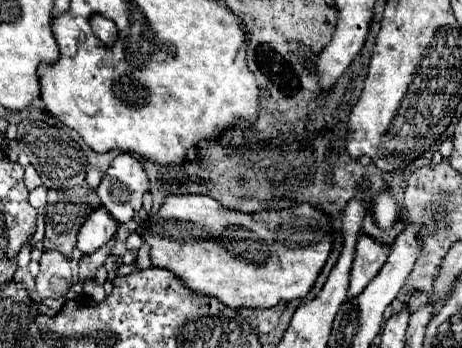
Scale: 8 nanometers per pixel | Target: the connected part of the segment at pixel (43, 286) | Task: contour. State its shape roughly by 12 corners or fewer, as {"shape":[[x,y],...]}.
{"shape":[[56,248],[40,258],[36,290],[62,298],[72,286],[70,262]]}

